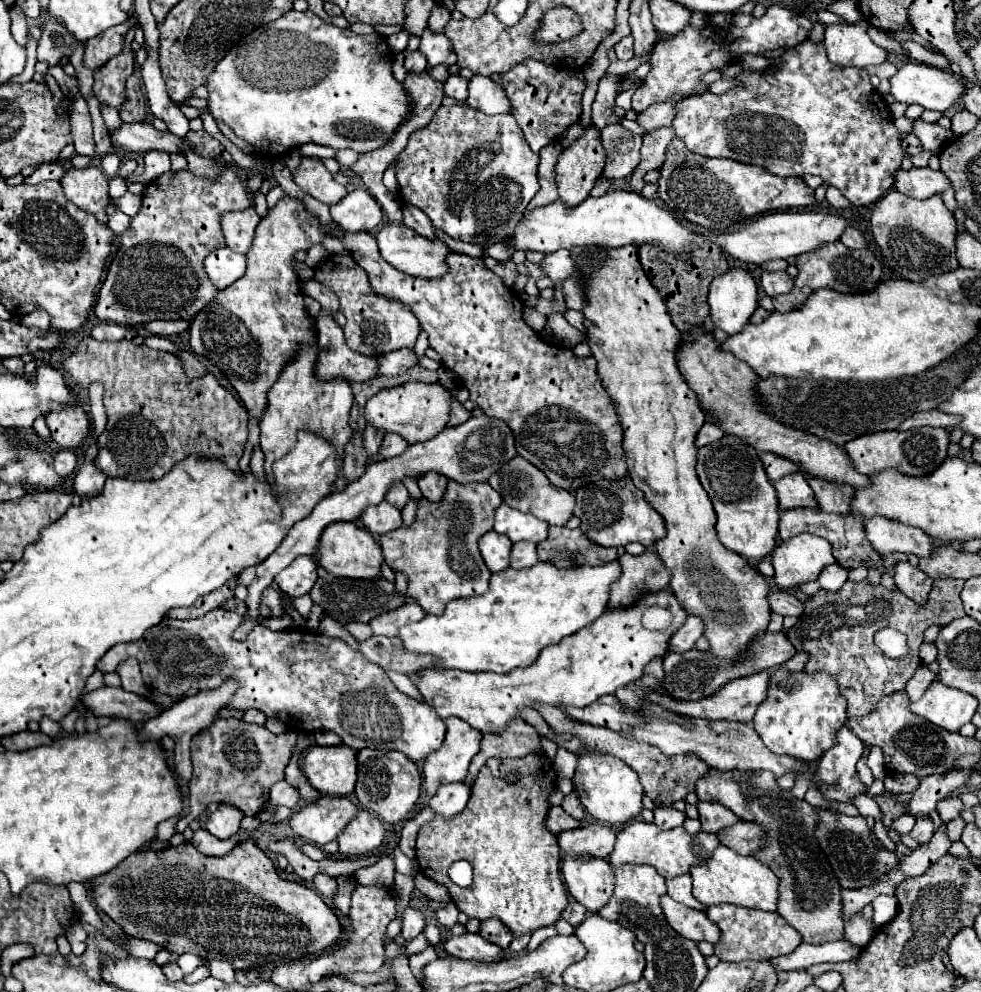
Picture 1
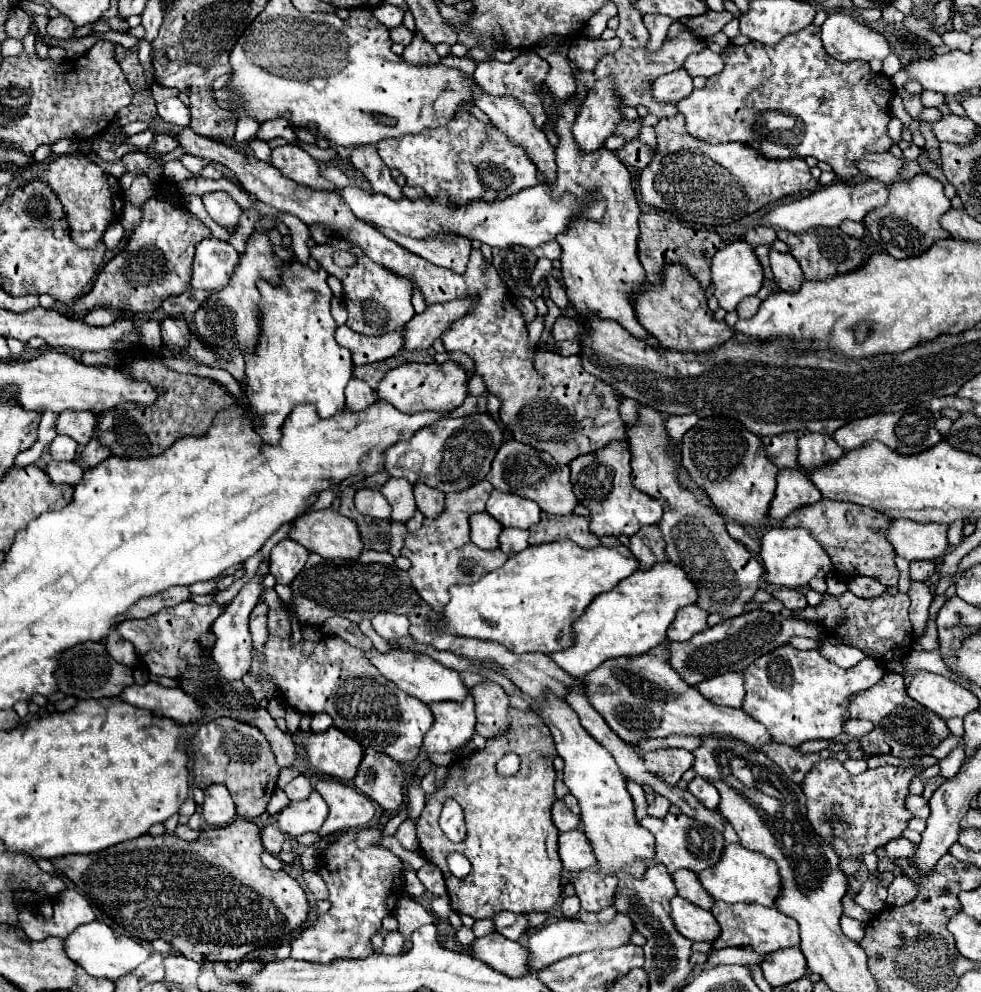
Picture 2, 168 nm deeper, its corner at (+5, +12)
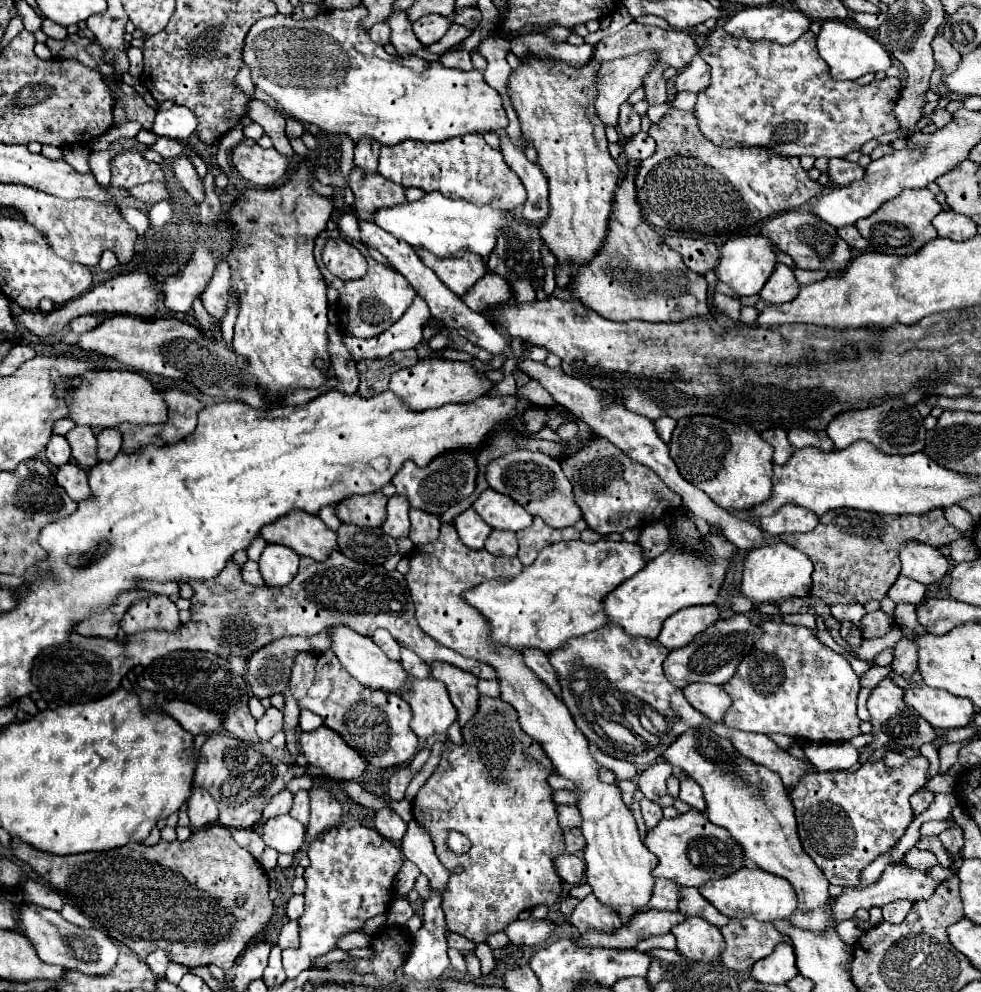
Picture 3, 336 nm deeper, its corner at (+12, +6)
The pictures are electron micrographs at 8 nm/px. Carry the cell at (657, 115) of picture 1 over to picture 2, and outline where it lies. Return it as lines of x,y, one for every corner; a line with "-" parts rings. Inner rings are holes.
683,68
671,74
663,74
653,82
653,98
663,104
677,104
691,92
693,92
693,78

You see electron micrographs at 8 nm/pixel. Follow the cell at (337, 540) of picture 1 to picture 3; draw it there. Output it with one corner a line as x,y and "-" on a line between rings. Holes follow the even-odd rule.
288,512
276,522
266,524
260,536
268,544
282,544
292,548
298,556
308,556
322,562
332,550
336,550
336,532
324,526
318,516
308,512

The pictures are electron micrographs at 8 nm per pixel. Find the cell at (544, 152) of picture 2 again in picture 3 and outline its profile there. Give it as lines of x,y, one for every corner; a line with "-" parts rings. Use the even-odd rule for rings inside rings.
498,130
502,138
502,154
506,164
516,172
516,176
522,180
526,188
526,204
522,208
522,216
530,222
542,224
548,218
550,206
548,206
548,180
544,178
542,170
534,164
528,162
524,156
524,148
516,148
508,136
506,130

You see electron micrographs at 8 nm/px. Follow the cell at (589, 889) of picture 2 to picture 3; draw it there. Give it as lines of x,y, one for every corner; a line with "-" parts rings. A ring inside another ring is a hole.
594,894
580,900
580,904
574,908
574,912
570,916
570,922
572,922
572,926
578,928
580,934
586,934
590,930
598,930
598,932
610,930
612,932
622,926
618,914
614,910
610,910
608,906
600,904

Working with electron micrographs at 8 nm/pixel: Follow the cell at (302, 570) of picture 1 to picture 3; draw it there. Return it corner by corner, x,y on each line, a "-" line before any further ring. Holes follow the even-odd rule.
268,544
258,560
266,586
286,586
298,572
298,554
280,544

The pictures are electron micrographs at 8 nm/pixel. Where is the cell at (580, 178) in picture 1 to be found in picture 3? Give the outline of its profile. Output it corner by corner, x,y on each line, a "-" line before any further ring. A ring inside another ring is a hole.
656,52
632,54
628,58
618,58
604,62
598,70
596,86
596,110
604,126
618,126
618,108
628,100
628,96
642,86
642,80
654,70

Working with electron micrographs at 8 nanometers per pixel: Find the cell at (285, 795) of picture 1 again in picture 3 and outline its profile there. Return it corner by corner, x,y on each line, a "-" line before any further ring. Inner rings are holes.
298,792
294,794
294,804
290,810
290,816
296,818
298,822
308,826
308,816
310,816
310,804
308,804
308,792

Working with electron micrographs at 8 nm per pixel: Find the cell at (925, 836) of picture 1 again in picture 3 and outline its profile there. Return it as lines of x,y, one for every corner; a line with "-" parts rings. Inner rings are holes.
922,788
922,790
914,792
914,794
912,794
912,798
910,798
910,804
912,804
914,814
924,812
924,810
930,806
930,802
932,802
932,800
934,800
934,794
932,794
930,790
926,790
926,788

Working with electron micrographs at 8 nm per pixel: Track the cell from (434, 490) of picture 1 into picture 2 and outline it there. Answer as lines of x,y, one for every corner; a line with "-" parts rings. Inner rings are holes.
415,484
415,500
417,500
417,508
423,512
423,516
435,518
443,510
445,494
427,484

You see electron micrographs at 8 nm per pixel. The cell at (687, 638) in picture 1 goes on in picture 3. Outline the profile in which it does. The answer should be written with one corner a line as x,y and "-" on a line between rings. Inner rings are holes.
714,604
708,606
690,606
672,614
658,636
658,642
668,650
686,646
696,634
704,632
718,620
718,608

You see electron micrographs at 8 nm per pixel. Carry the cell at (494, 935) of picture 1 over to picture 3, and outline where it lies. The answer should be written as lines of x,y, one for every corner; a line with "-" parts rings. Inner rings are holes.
516,920
506,928
506,934
510,938
512,944
528,944
528,946
536,946
544,940
548,940
556,930
556,924
550,920

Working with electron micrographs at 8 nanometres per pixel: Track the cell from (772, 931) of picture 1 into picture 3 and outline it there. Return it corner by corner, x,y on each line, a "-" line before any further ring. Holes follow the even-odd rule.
732,918
728,926
720,928
720,932
726,940
722,964
734,972
750,970
758,960
766,958
776,944
790,942
772,922
760,922
754,918

